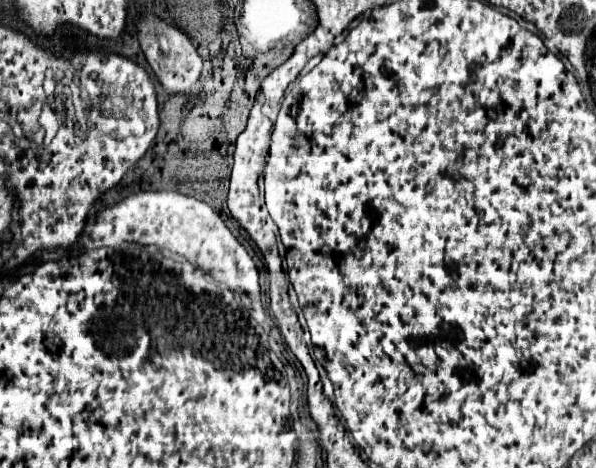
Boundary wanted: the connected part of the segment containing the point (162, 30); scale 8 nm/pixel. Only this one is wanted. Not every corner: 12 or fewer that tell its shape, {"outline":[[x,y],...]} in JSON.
{"outline":[[139,21],[139,43],[165,91],[189,95],[203,59],[181,29]]}

